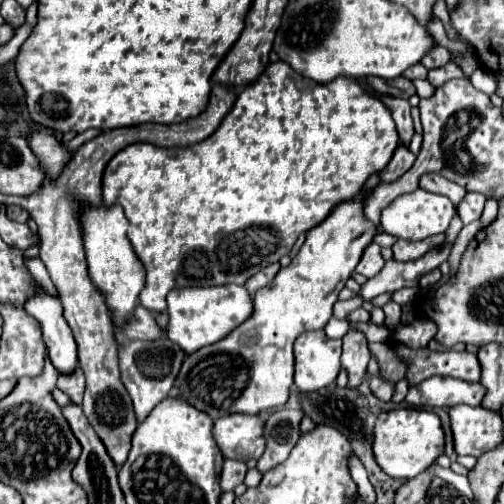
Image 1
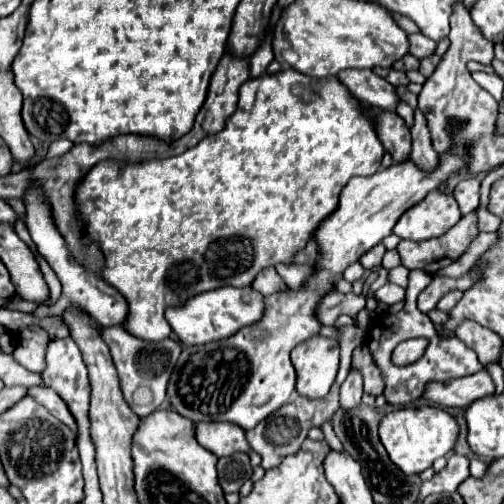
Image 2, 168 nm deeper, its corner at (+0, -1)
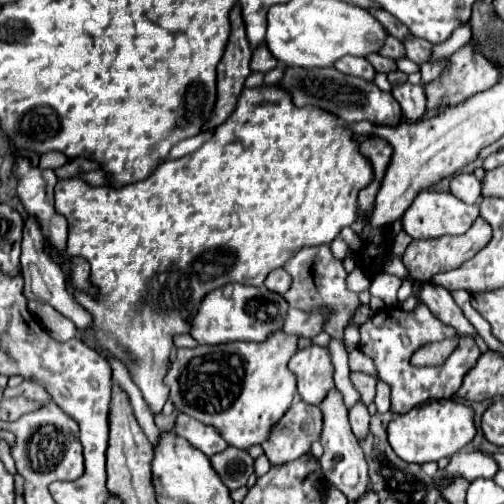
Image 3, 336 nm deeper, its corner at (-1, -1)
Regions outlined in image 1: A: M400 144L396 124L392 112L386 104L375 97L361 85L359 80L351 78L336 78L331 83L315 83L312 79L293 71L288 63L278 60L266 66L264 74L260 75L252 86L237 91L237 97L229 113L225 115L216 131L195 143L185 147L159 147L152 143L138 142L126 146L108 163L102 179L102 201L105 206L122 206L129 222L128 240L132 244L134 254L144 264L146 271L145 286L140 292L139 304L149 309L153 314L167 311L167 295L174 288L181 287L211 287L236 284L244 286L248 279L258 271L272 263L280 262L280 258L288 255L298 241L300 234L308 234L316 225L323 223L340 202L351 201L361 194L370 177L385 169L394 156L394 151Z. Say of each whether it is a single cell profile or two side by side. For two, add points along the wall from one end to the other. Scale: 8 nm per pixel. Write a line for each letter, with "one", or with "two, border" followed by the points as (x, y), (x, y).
A: one

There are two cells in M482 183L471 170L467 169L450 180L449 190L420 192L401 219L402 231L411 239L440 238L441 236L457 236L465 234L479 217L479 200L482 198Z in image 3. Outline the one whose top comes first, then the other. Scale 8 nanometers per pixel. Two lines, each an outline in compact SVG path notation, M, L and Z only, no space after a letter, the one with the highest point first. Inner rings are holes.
M469 169L458 175L453 175L449 184L449 191L455 198L468 205L479 203L483 196L482 183Z
M449 190L420 192L413 200L409 209L401 219L402 231L405 231L411 239L440 238L441 236L457 236L465 234L473 225L473 221L479 217L479 203L468 205L450 194Z

